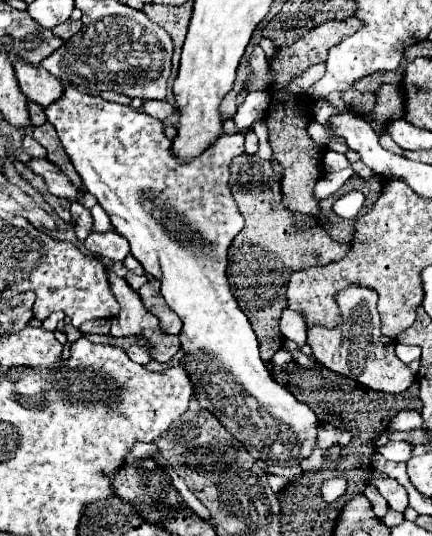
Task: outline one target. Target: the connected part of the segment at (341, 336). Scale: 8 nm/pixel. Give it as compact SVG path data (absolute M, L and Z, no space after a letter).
M348 286L336 294L336 302L342 312L342 324L328 330L328 328L310 328L308 330L308 344L312 348L312 356L326 368L346 378L358 380L362 386L378 392L400 394L406 392L412 382L416 380L408 364L398 360L394 354L396 340L382 336L380 332L380 314L376 310L378 296L364 286Z

